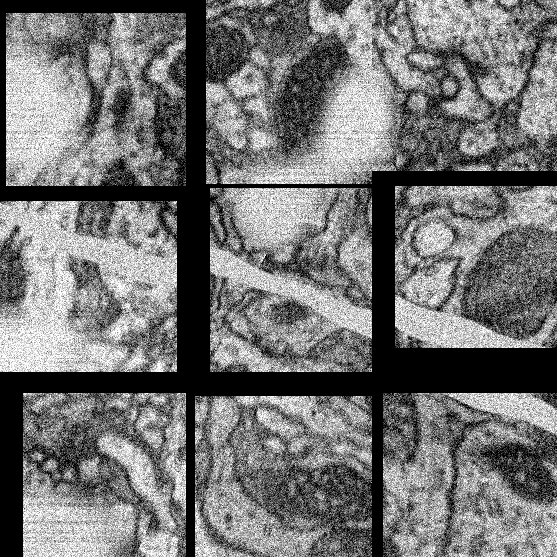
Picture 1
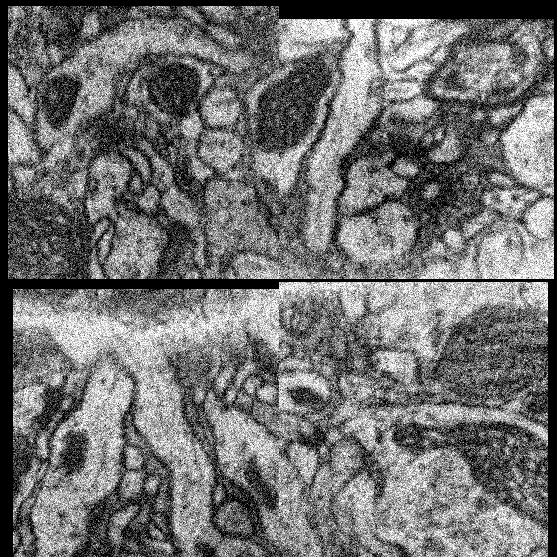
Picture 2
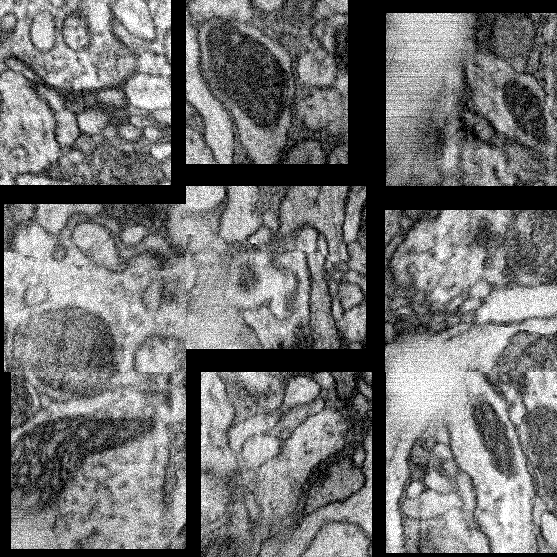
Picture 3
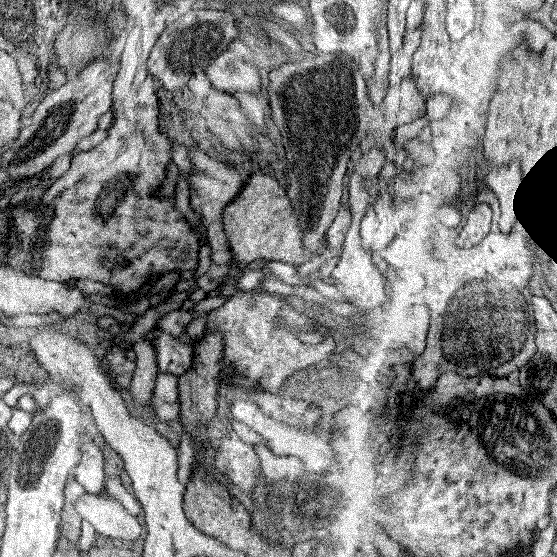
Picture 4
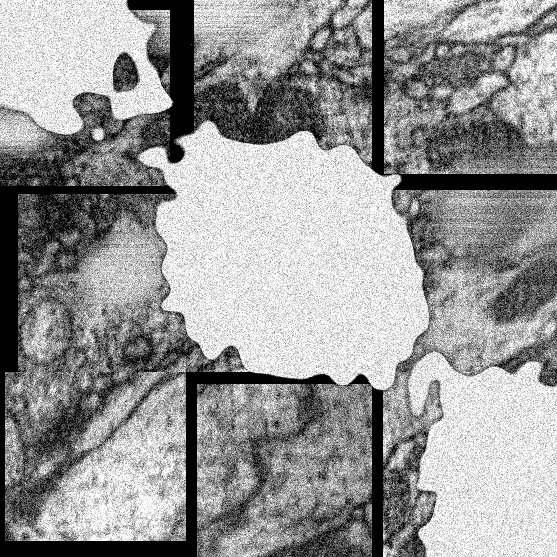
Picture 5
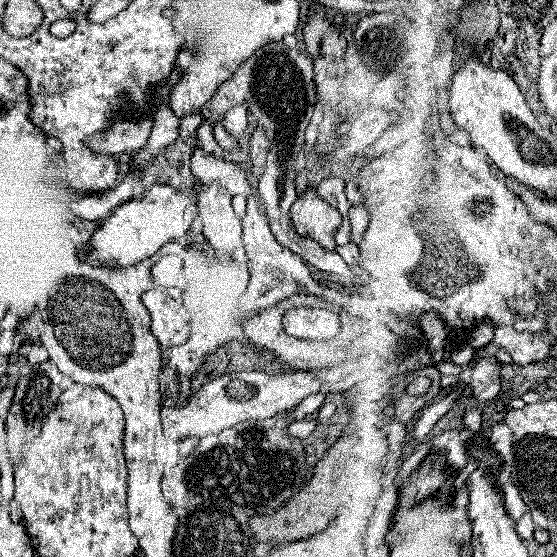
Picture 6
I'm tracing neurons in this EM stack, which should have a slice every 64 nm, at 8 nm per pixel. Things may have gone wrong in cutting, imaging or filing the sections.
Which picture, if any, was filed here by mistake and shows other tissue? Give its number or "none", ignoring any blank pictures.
5

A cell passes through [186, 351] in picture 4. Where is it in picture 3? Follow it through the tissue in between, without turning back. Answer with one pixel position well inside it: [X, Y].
[355, 325]

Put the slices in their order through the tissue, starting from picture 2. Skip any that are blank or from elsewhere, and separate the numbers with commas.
2, 3, 4, 1, 6

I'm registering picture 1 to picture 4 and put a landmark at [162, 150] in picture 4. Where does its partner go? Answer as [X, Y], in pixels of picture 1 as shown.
[161, 158]

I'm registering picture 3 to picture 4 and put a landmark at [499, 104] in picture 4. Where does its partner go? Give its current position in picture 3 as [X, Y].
[42, 134]

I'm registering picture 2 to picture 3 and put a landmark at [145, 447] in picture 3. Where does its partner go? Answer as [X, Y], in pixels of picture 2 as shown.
[402, 448]

